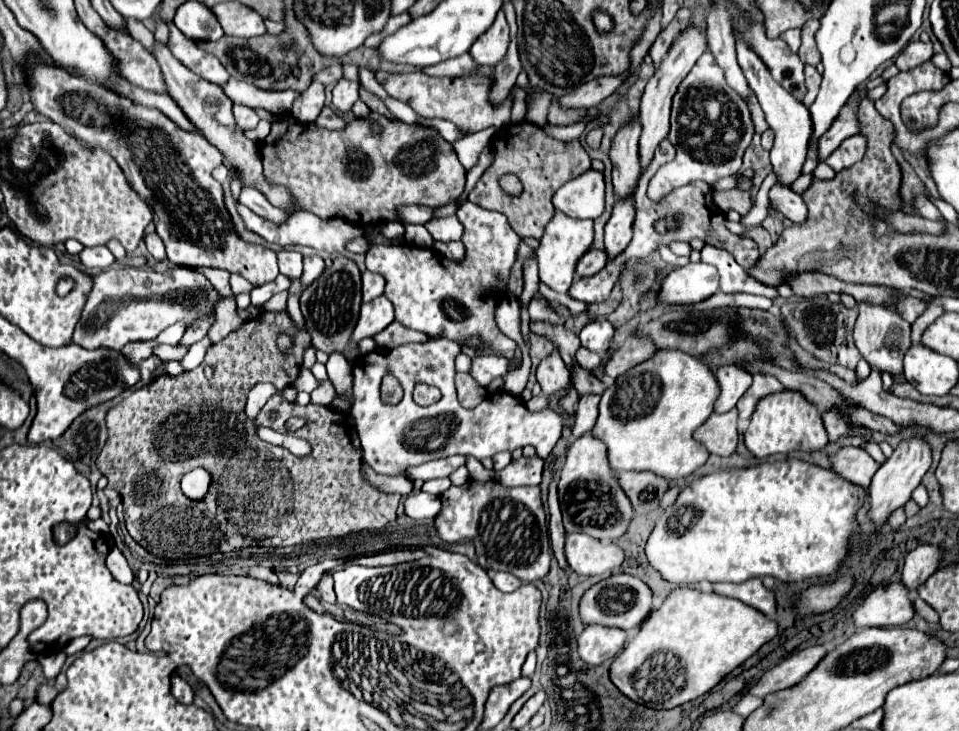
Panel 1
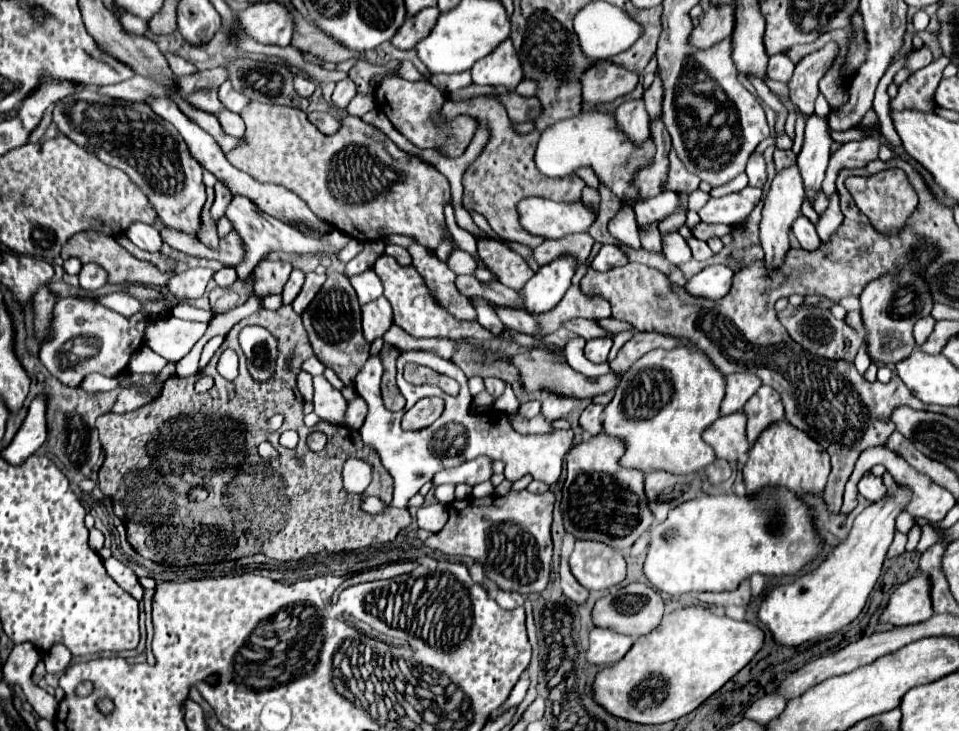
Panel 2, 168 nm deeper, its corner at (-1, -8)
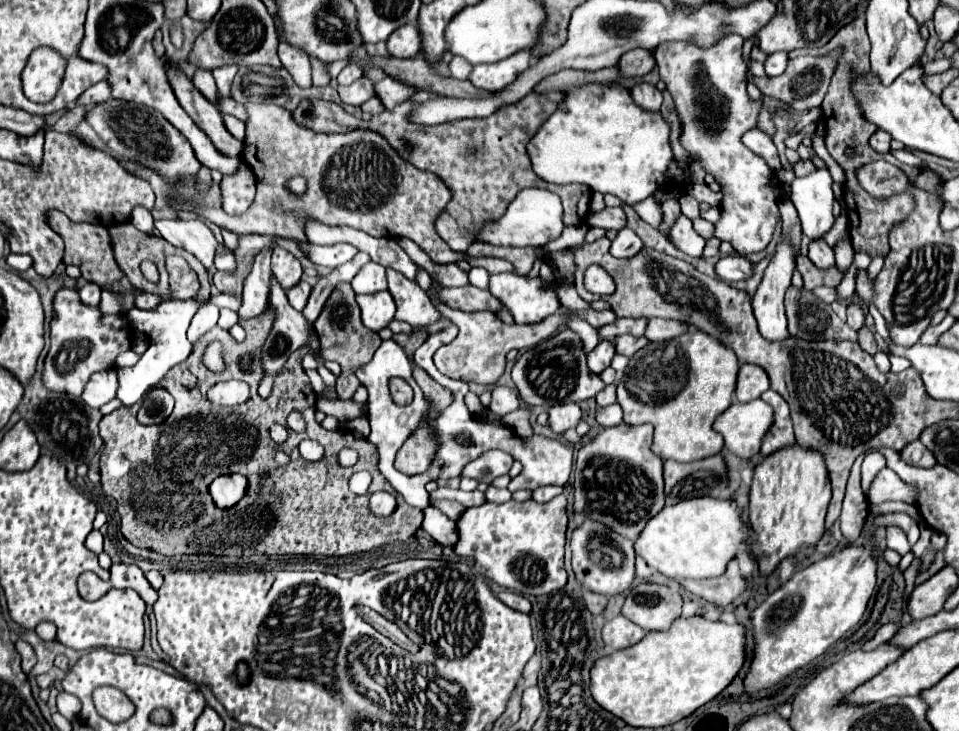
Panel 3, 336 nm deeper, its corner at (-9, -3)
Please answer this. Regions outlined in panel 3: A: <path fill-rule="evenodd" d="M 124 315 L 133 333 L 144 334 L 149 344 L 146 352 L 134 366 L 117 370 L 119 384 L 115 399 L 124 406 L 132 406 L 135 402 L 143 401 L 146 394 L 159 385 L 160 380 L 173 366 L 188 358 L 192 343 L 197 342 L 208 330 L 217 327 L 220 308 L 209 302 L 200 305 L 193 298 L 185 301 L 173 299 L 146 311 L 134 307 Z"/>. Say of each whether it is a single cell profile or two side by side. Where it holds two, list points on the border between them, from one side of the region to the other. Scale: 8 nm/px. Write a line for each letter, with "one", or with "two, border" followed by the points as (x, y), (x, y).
A: two, border (200, 305), (193, 314), (186, 331), (187, 339), (191, 343)

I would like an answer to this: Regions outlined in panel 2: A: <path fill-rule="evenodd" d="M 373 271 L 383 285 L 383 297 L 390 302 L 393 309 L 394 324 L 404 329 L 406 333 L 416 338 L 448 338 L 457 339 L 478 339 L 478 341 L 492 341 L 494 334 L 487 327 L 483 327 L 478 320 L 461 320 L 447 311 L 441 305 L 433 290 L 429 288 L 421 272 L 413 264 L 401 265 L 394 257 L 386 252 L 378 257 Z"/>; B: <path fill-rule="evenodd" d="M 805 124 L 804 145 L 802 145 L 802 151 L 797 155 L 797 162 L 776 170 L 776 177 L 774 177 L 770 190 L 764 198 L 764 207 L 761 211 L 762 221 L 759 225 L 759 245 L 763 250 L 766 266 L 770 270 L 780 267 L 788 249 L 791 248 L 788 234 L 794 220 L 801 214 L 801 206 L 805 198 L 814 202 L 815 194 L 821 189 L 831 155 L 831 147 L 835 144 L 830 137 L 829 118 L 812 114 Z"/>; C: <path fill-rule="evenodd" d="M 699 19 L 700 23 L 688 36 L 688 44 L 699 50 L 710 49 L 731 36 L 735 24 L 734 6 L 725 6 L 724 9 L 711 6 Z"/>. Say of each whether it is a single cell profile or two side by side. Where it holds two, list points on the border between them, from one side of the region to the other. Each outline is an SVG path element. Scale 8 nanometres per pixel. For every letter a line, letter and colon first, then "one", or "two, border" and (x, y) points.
A: one
B: two, border (797, 162), (802, 180), (806, 197)
C: one

